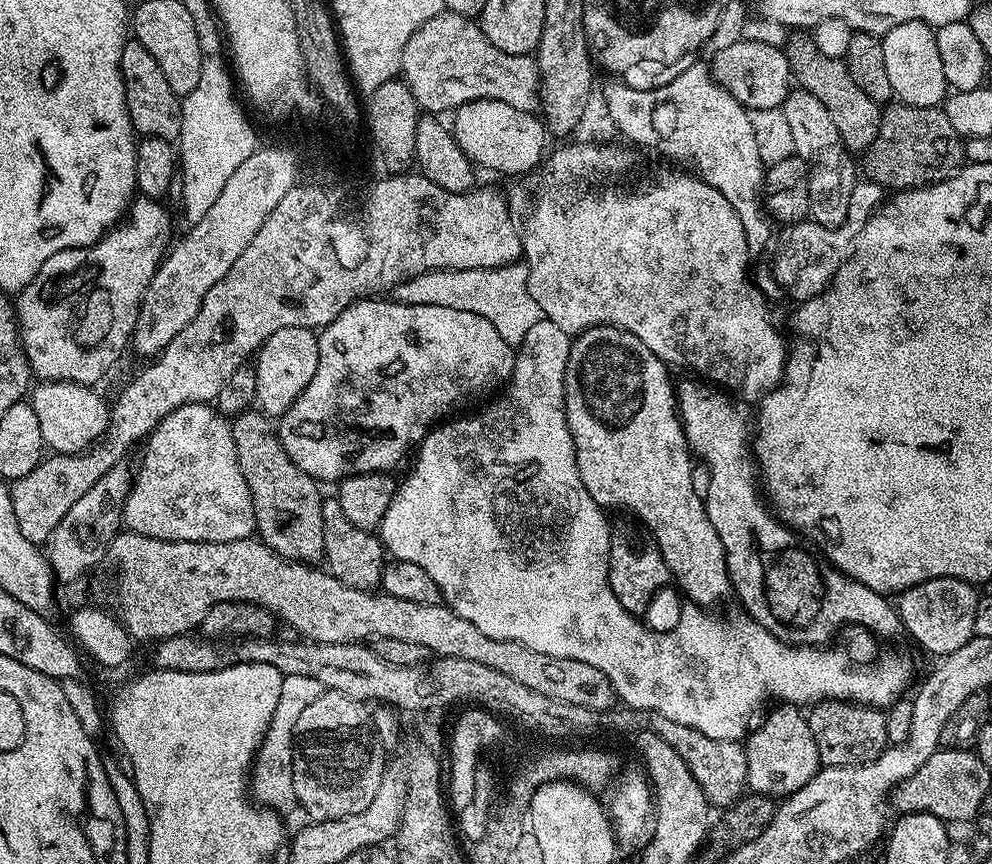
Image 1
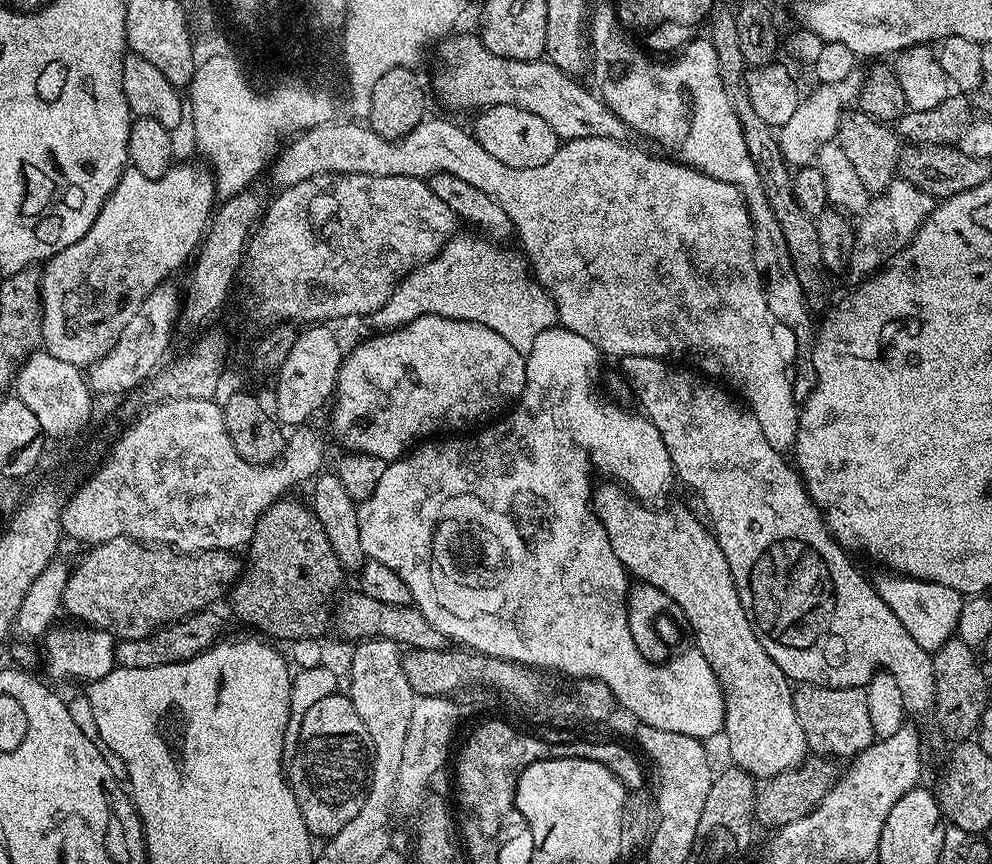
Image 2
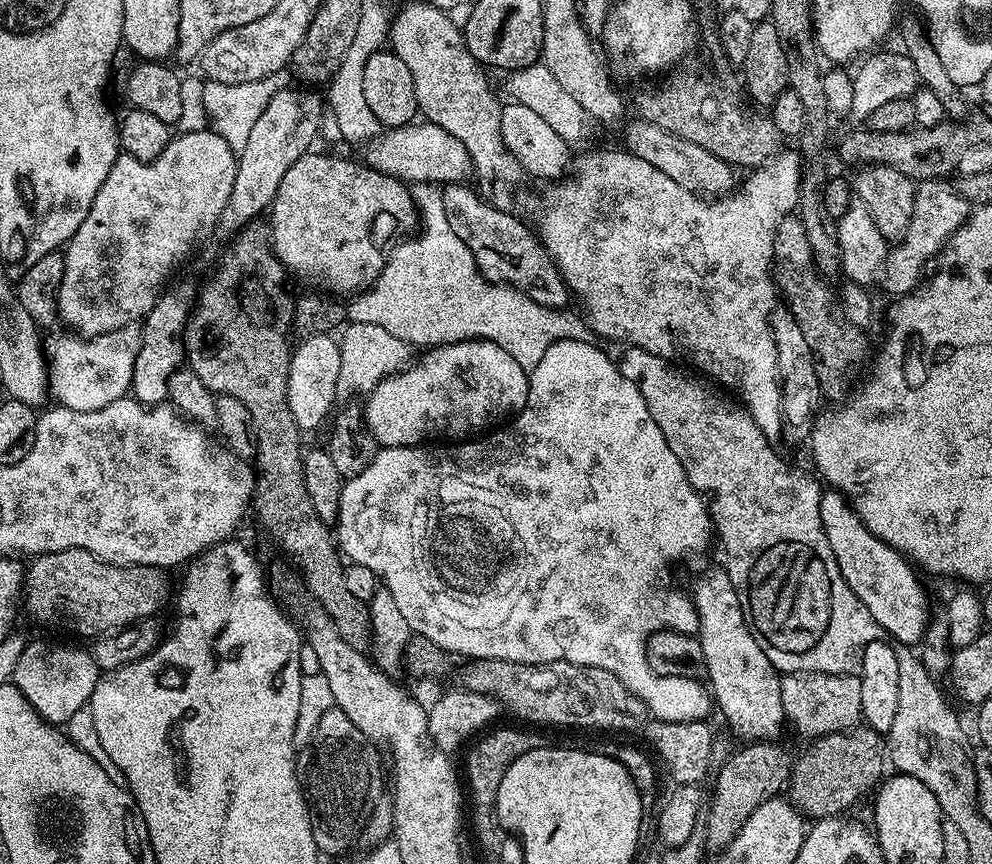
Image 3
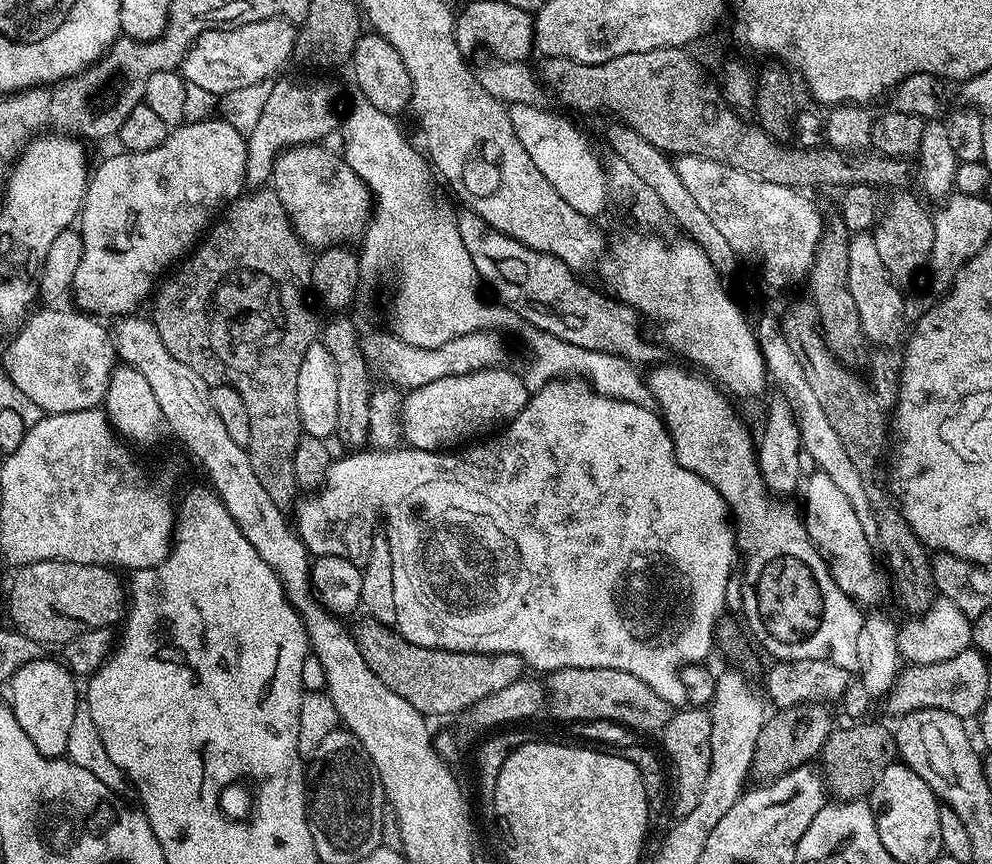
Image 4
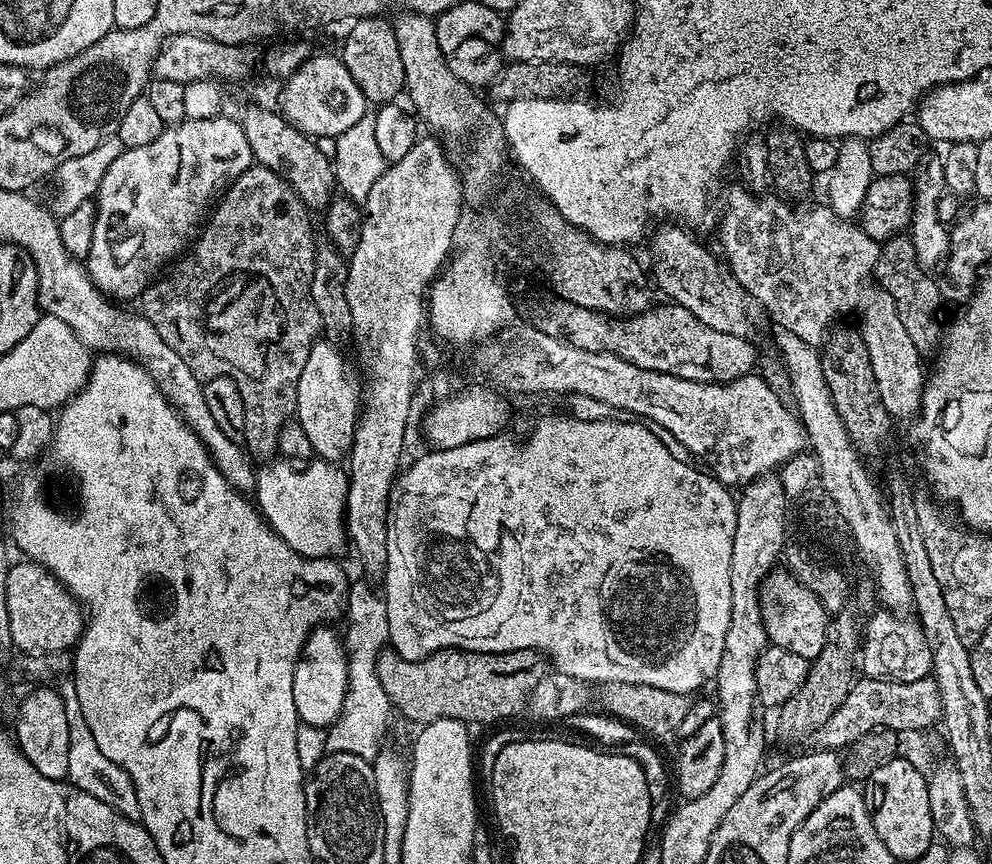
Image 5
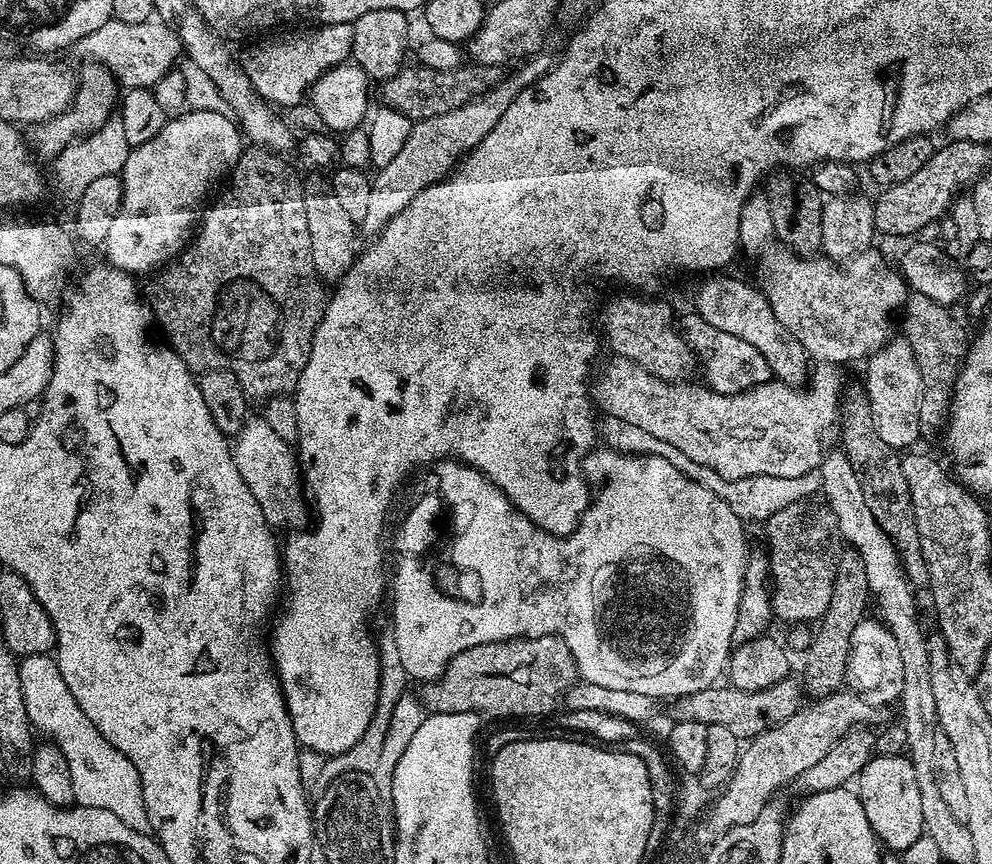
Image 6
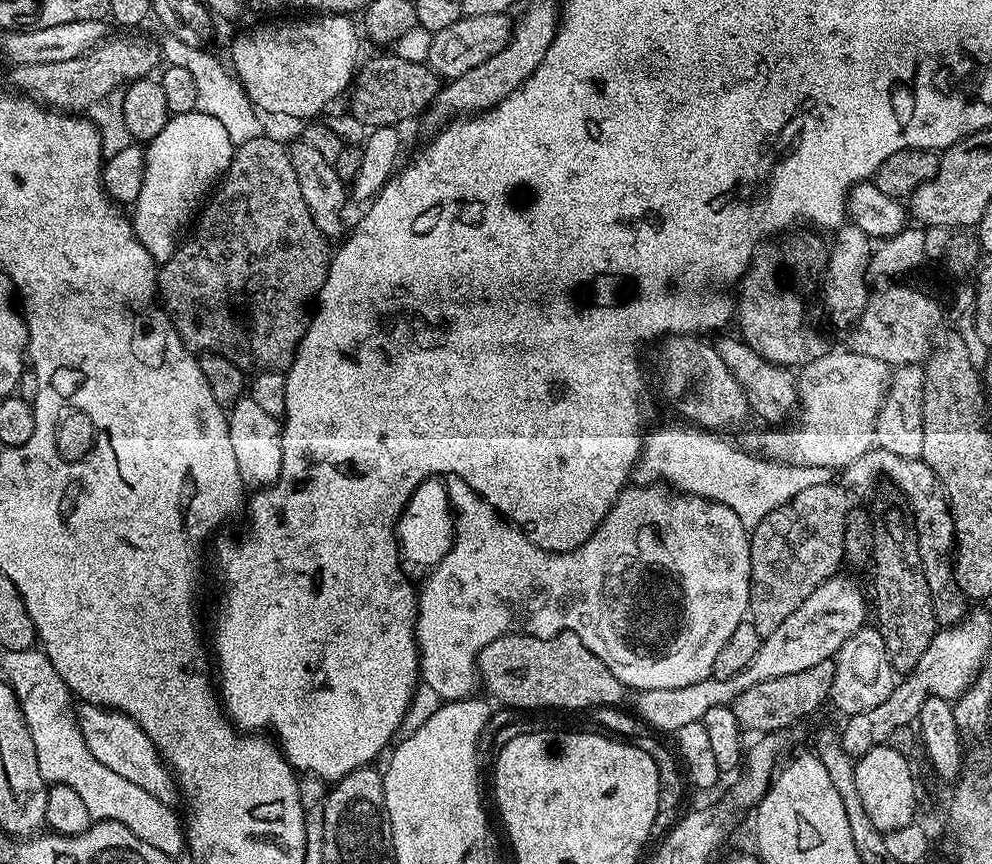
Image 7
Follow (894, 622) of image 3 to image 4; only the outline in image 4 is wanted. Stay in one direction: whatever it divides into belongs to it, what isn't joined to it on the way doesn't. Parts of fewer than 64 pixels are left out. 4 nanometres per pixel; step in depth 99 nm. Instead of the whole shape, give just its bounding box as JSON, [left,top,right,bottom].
[802,470,888,606]

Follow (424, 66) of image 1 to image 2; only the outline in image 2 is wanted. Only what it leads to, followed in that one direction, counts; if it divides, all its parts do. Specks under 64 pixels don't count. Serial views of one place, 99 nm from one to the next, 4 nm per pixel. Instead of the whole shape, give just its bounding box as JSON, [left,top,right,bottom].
[432,34,630,141]

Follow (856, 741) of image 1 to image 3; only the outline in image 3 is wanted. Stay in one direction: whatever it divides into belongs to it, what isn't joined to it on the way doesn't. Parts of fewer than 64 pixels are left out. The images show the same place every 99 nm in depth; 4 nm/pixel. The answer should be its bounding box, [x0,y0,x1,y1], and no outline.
[780,672,863,738]

